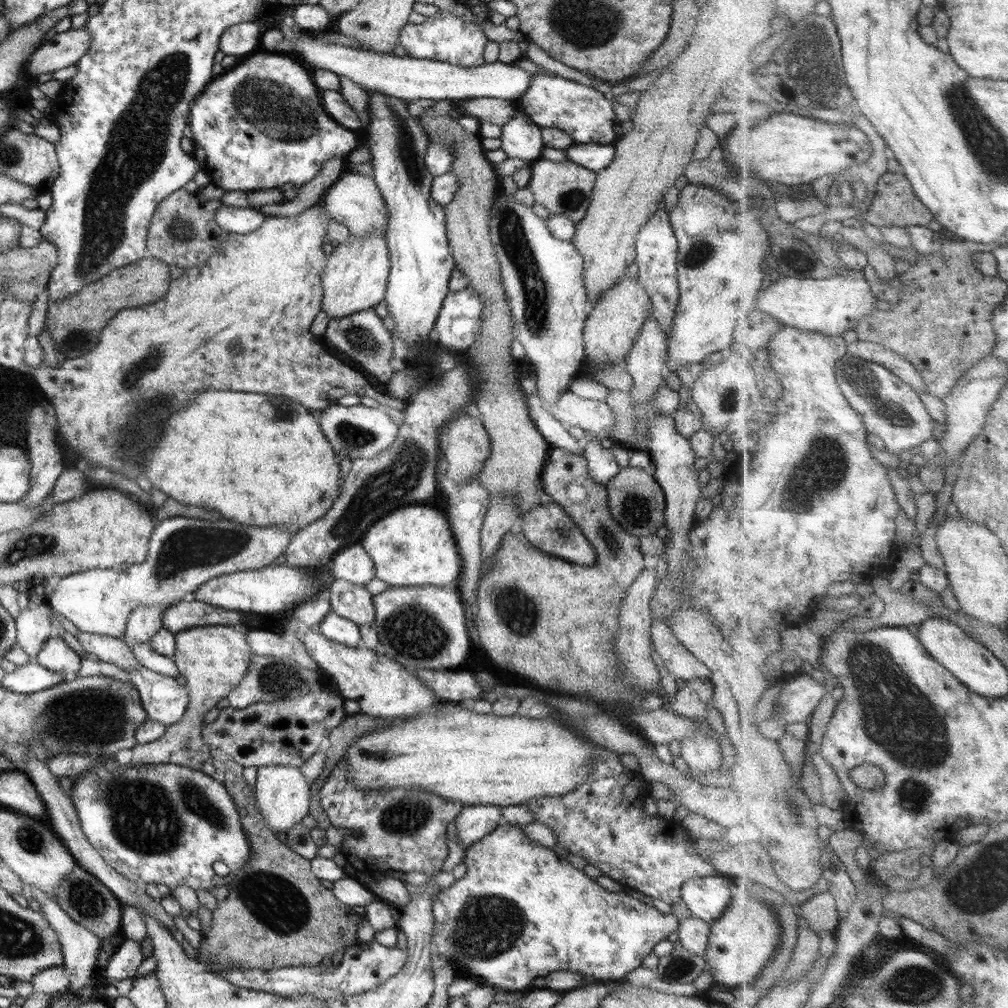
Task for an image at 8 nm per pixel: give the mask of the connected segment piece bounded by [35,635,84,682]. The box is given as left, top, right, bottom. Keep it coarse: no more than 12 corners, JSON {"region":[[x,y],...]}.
{"region":[[50,637],[36,661],[46,670],[76,676],[84,660],[62,637]]}

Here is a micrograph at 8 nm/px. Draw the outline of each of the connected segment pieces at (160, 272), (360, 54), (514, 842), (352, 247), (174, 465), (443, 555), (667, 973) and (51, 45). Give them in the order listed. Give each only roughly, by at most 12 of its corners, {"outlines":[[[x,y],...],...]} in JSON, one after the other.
{"outlines":[[[167,262],[118,267],[48,305],[65,360],[97,345],[119,310],[164,297]],[[296,38],[286,54],[407,101],[517,101],[515,63],[462,68]],[[504,822],[432,904],[441,958],[498,992],[618,982],[678,917]],[[382,234],[334,243],[322,274],[330,319],[385,300]],[[208,390],[142,474],[294,536],[339,497],[318,416]],[[404,506],[360,540],[392,586],[455,586],[445,512]],[[682,948],[659,957],[664,982],[694,983],[707,966]],[[84,29],[52,31],[27,62],[32,78],[77,64],[88,52]]]}

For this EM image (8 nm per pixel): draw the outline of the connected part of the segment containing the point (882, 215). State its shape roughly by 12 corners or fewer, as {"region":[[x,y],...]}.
{"region":[[907,175],[879,180],[866,220],[885,226],[930,226],[935,214]]}

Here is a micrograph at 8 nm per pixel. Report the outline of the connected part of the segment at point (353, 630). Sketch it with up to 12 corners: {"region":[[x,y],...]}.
{"region":[[330,611],[317,627],[334,642],[361,646],[359,624]]}

